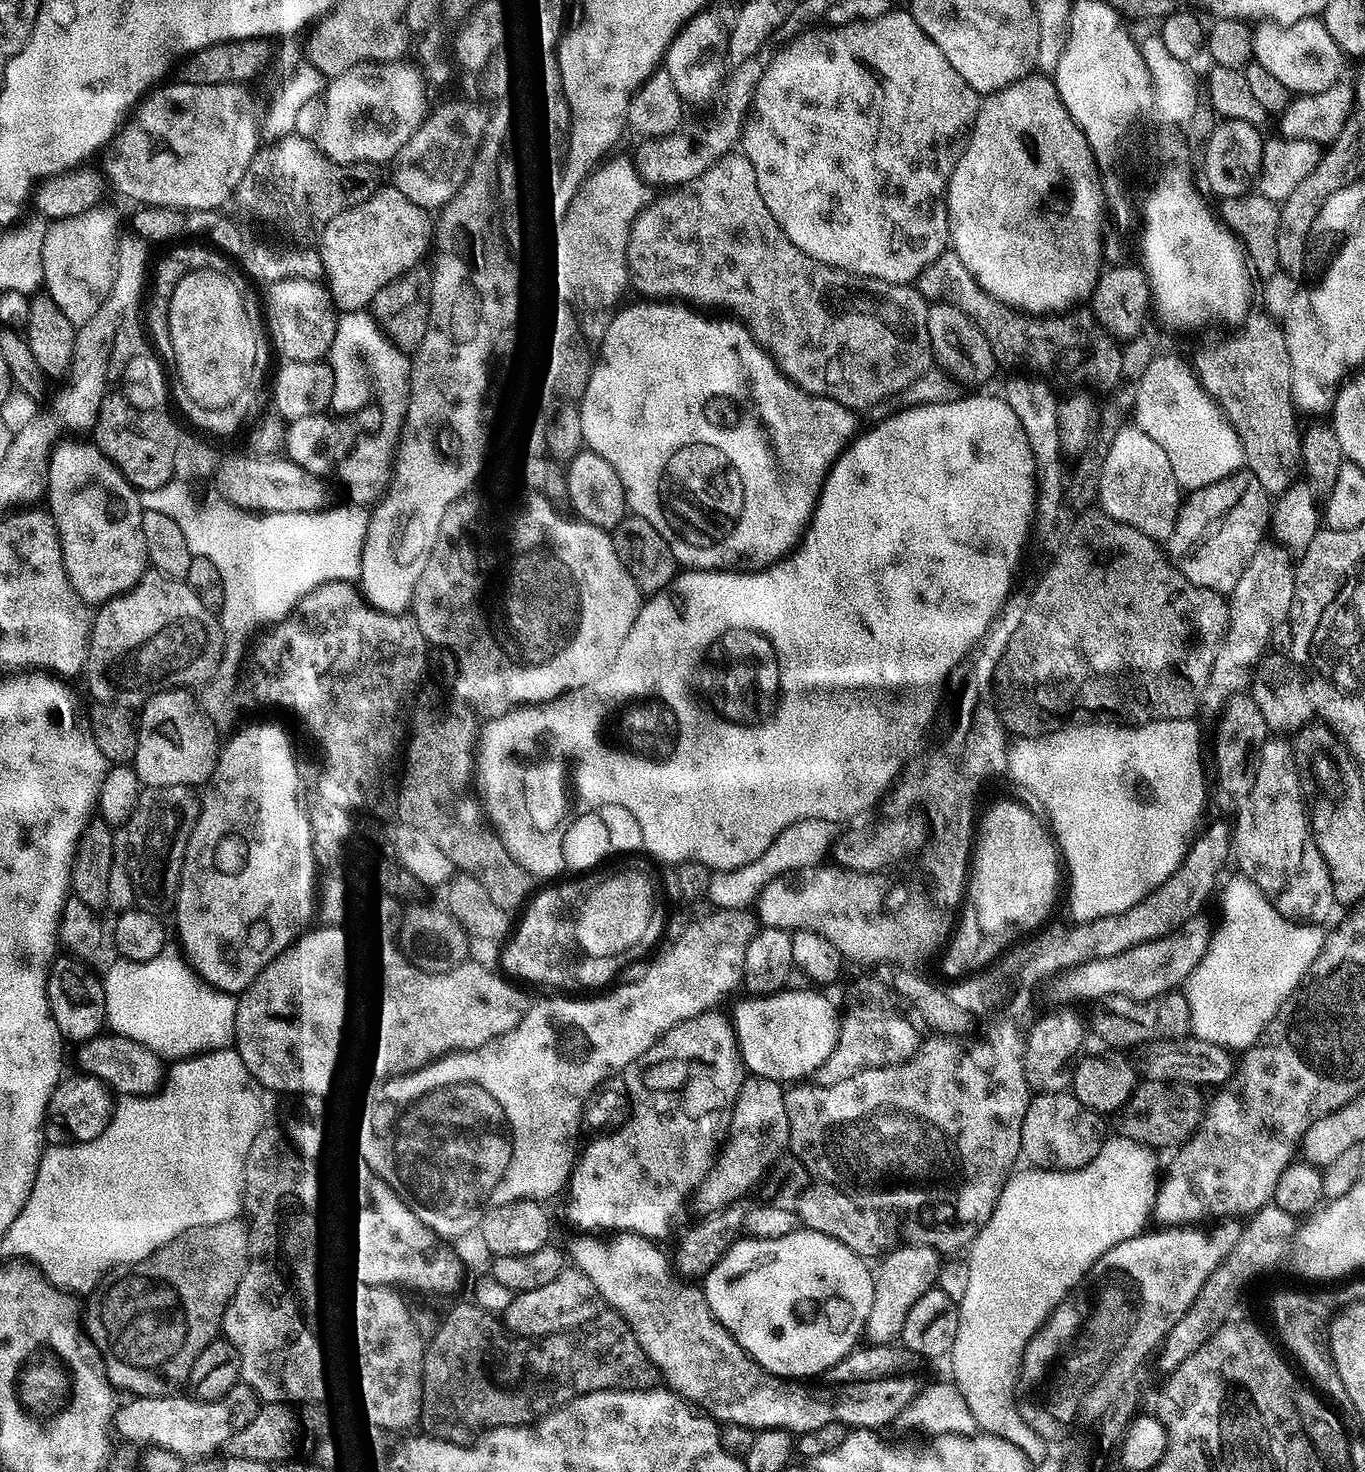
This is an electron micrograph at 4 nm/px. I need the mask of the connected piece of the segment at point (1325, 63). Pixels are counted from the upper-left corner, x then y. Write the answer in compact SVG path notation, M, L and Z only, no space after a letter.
M1323 19L1299 20L1293 24L1260 22L1252 28L1252 54L1255 63L1261 64L1282 82L1293 94L1321 92L1341 79L1340 67L1346 63L1334 38L1326 31Z

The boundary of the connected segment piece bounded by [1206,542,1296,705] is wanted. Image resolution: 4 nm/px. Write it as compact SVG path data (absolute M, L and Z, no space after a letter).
M1279 542L1260 544L1246 570L1242 570L1238 586L1234 586L1227 597L1228 629L1224 631L1224 640L1218 646L1218 654L1210 670L1207 703L1219 705L1228 697L1243 693L1249 687L1256 665L1269 651L1270 630L1274 630L1278 622L1286 619L1295 589L1296 569L1287 547Z

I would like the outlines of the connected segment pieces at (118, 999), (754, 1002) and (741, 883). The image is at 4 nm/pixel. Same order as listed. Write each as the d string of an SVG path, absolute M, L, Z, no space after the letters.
M168 955L146 962L116 958L105 970L102 1007L107 1027L117 1036L144 1044L168 1062L228 1048L236 1035L237 997L217 992L200 980L179 955Z
M781 990L770 996L749 995L749 1000L740 1000L730 1013L730 1025L736 1034L736 1044L740 1048L741 1061L751 1075L770 1078L781 1082L800 1082L811 1077L830 1058L830 1050L838 1042L841 1017L836 1016L836 1008L823 996L823 991L789 992Z
M822 818L794 822L794 826L782 830L782 834L778 834L778 838L770 842L770 847L766 849L766 854L762 854L762 858L754 858L754 862L746 866L738 866L729 872L713 871L710 890L706 897L707 903L712 903L713 909L722 912L747 909L759 896L761 890L774 878L784 876L787 872L817 867L822 861L820 859L826 856L831 844L836 841L837 835L838 825L834 822L826 822Z

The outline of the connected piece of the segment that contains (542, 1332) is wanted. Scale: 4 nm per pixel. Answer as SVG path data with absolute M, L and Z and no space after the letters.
M566 1270L547 1286L515 1293L510 1306L503 1310L502 1319L509 1332L517 1336L539 1338L555 1336L557 1332L575 1333L584 1328L583 1324L591 1325L596 1322L591 1320L599 1318L600 1308L602 1309L600 1292L594 1282L579 1270Z

